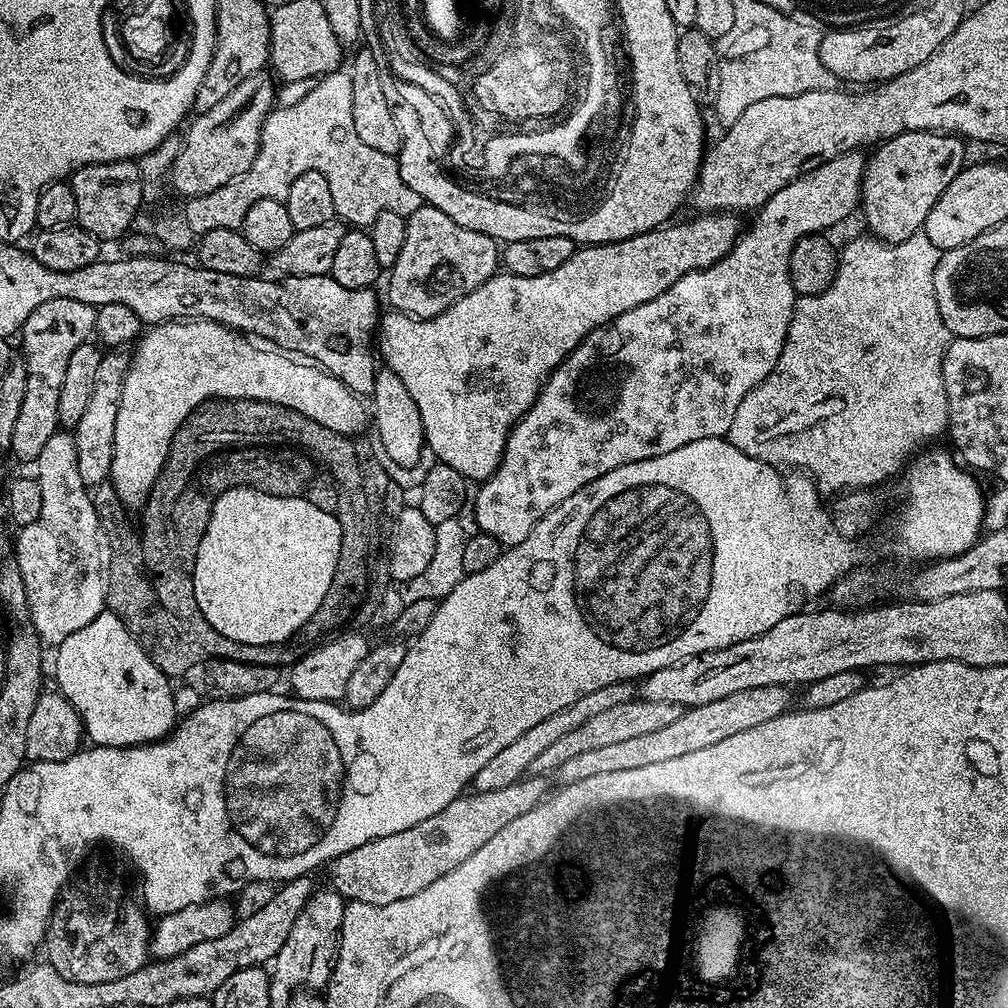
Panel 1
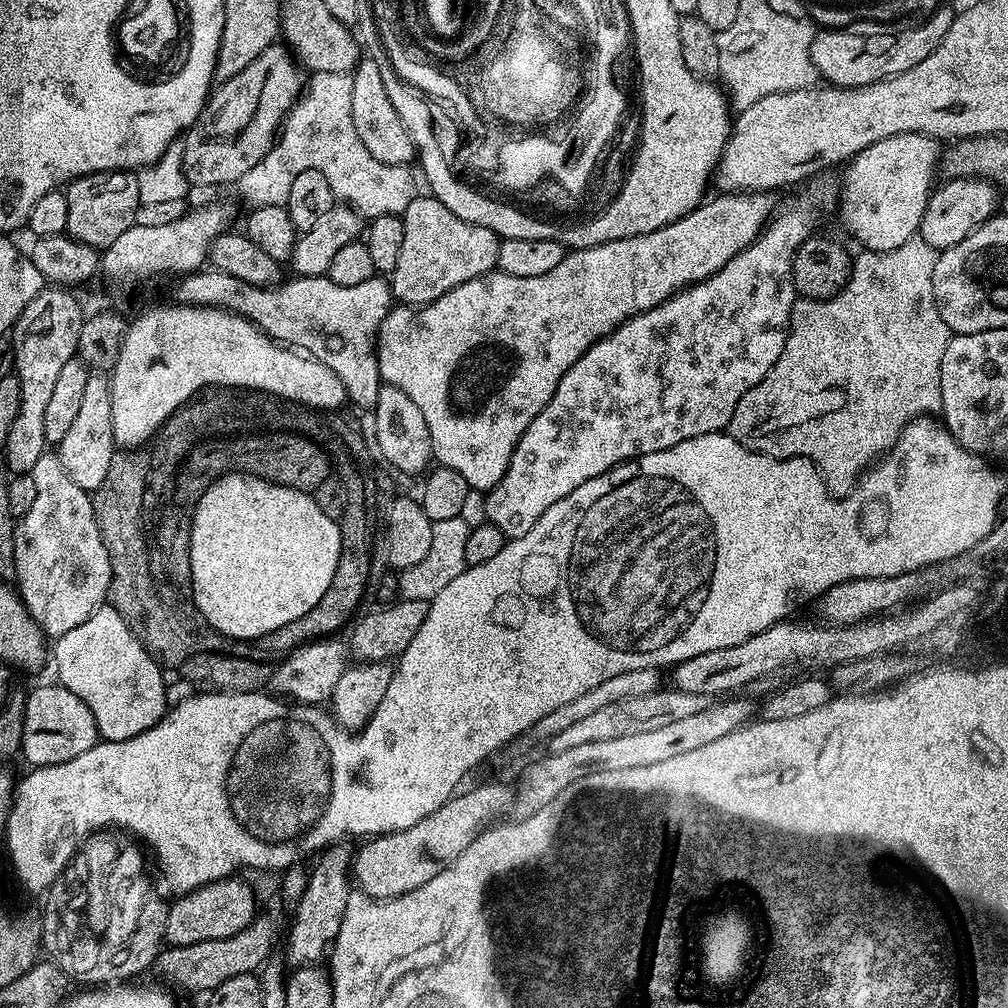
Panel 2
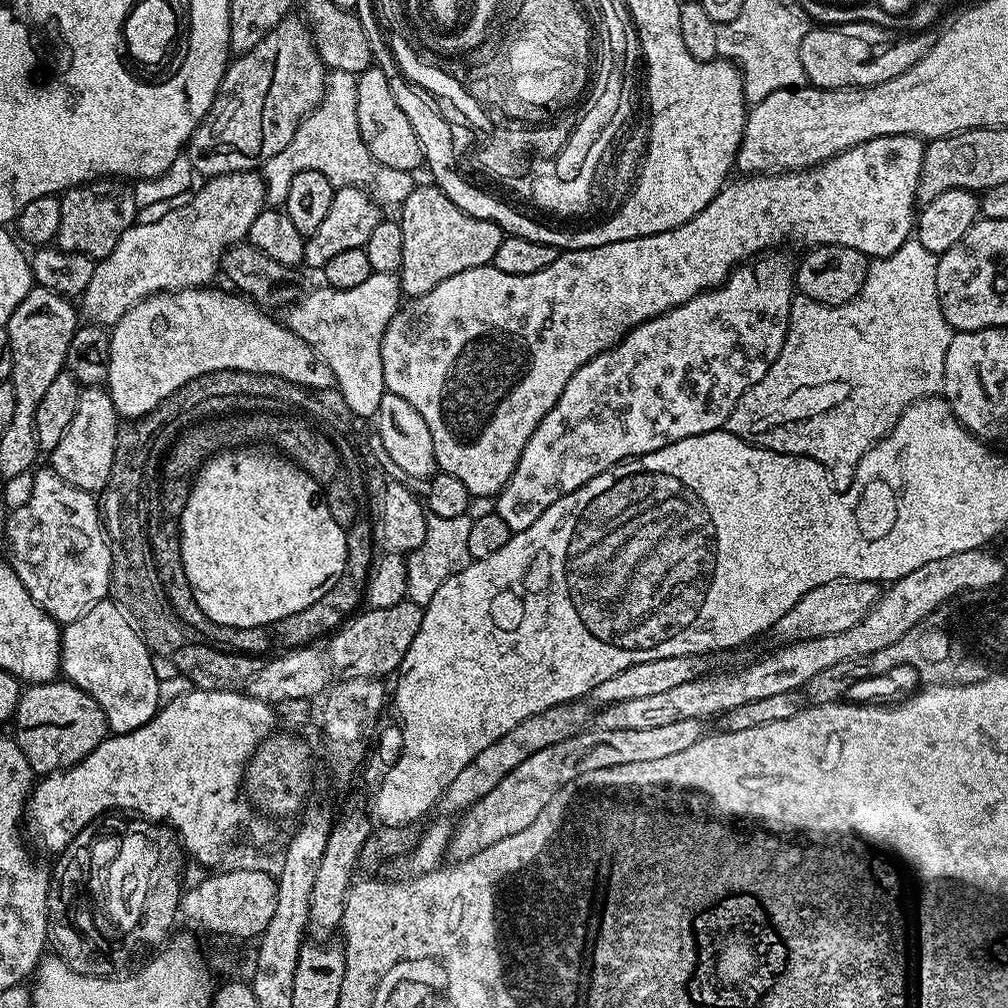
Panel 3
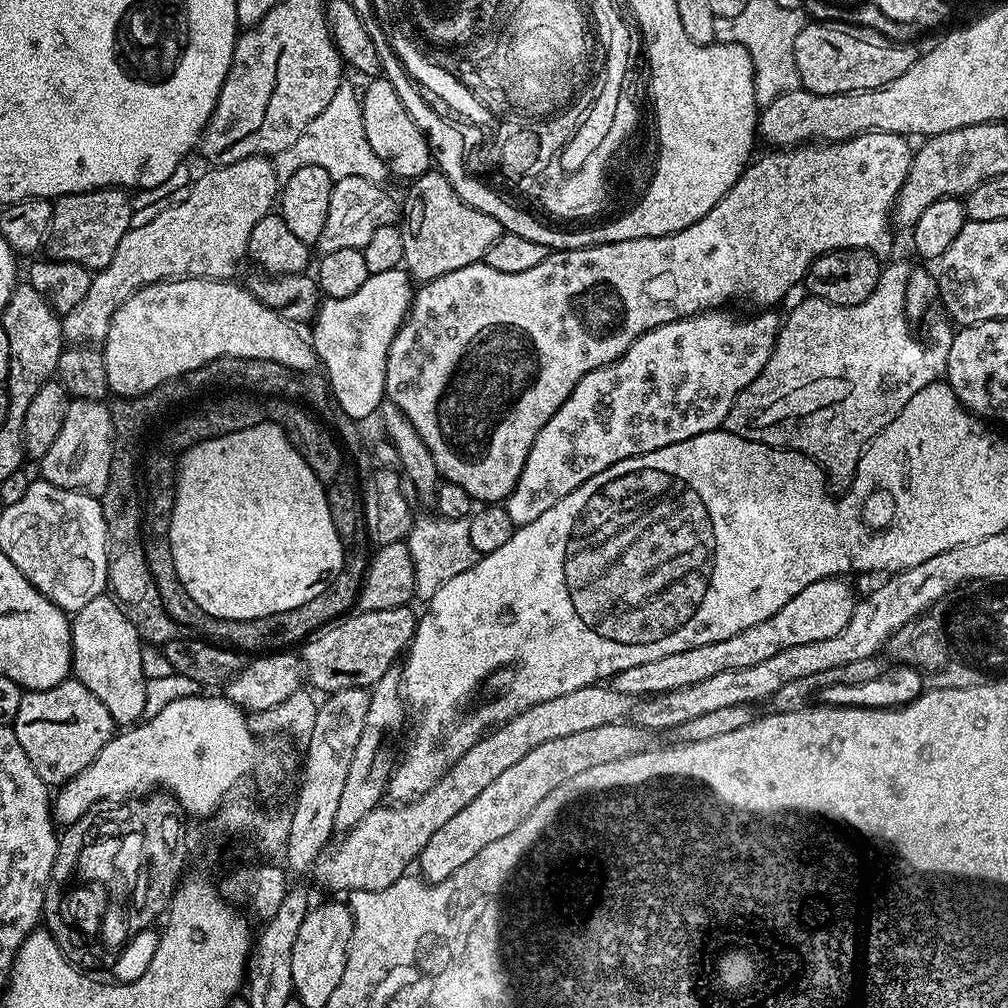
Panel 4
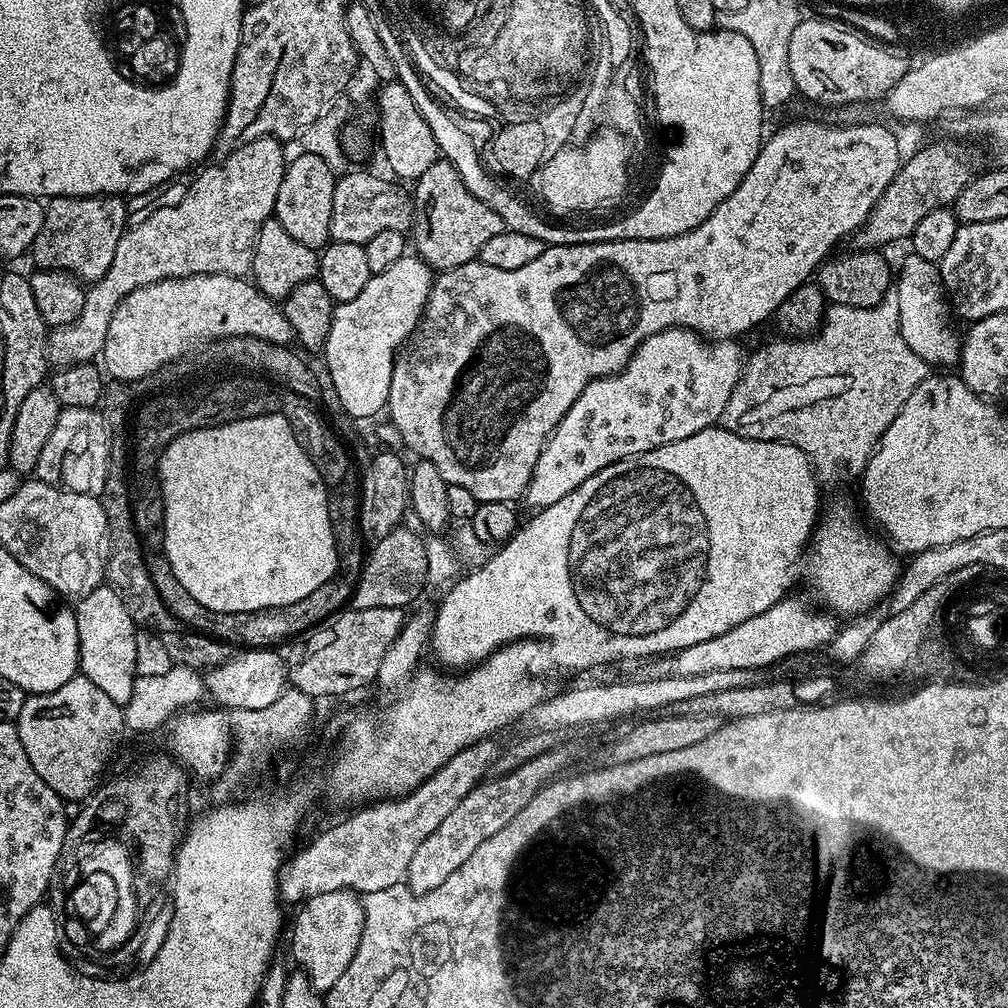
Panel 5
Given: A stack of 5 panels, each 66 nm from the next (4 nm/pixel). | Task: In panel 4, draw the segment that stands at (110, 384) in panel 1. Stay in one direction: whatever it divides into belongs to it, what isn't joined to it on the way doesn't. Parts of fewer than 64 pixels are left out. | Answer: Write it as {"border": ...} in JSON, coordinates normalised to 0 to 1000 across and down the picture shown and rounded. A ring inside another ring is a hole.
{"border":[[[72,396],[65,407],[65,419],[54,435],[54,442],[38,457],[39,471],[62,486],[73,486],[86,492],[102,492],[109,474],[111,453],[111,414],[103,397]]]}

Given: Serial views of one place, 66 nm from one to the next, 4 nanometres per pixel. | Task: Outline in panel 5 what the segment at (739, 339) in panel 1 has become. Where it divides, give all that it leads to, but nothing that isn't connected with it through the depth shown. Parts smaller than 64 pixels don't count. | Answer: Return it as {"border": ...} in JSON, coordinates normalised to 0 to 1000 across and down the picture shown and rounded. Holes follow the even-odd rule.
{"border":[[[662,325],[642,333],[616,369],[586,377],[577,391],[573,391],[569,403],[562,407],[562,415],[554,419],[540,440],[524,485],[520,487],[519,499],[524,499],[528,506],[550,502],[554,494],[562,494],[562,490],[577,482],[581,474],[593,470],[593,466],[601,466],[601,462],[609,458],[653,446],[653,442],[665,438],[677,438],[677,435],[685,435],[685,431],[707,424],[720,407],[720,399],[724,399],[724,391],[728,391],[728,383],[738,370],[740,349],[732,342],[730,337],[705,338],[685,325]]]}

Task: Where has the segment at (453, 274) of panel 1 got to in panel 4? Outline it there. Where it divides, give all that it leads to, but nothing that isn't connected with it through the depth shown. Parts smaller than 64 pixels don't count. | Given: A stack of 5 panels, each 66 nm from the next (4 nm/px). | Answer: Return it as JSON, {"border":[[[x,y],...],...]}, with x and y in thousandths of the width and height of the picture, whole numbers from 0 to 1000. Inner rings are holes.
{"border":[[[421,171],[404,187],[405,195],[399,198],[400,265],[410,279],[424,280],[479,259],[482,248],[494,240],[498,232],[494,216],[486,216],[486,212],[478,212],[478,208],[470,208],[470,204],[458,200],[439,171]]]}

